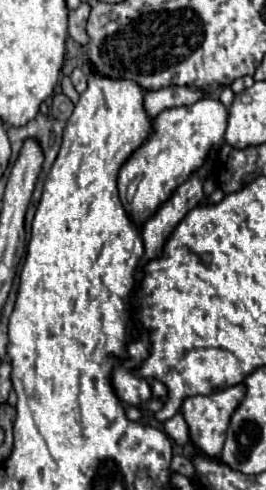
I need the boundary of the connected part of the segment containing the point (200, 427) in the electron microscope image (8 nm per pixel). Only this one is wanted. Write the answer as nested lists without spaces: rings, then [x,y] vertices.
[[[239,383],[239,385],[227,387],[223,391],[211,393],[211,395],[195,395],[195,397],[187,397],[183,401],[181,413],[183,413],[183,417],[189,425],[191,441],[199,451],[203,451],[209,457],[221,455],[221,449],[223,449],[223,443],[225,443],[225,431],[229,427],[229,419],[235,413],[237,405],[243,401],[243,395],[245,395],[245,385]]]

